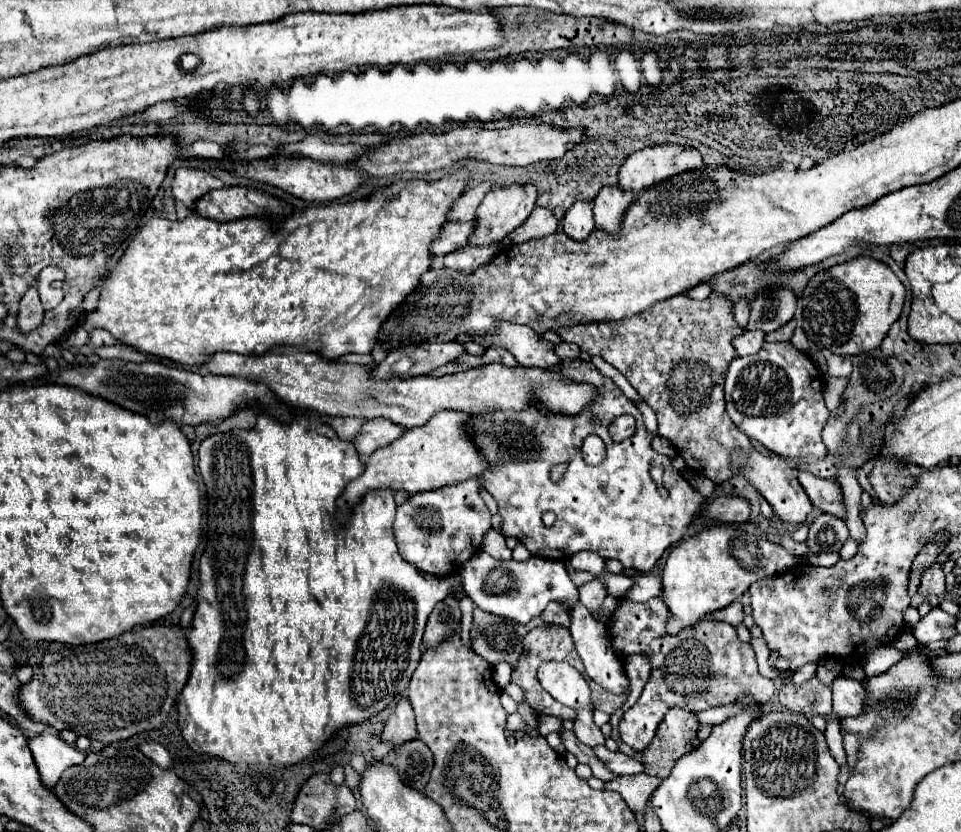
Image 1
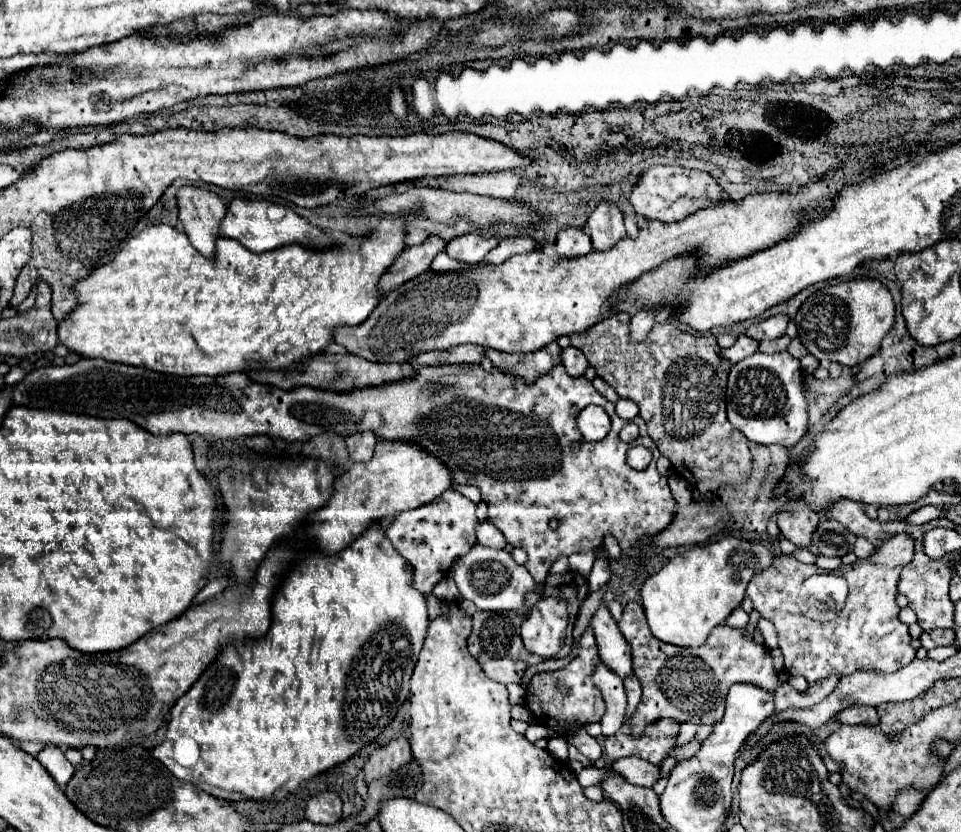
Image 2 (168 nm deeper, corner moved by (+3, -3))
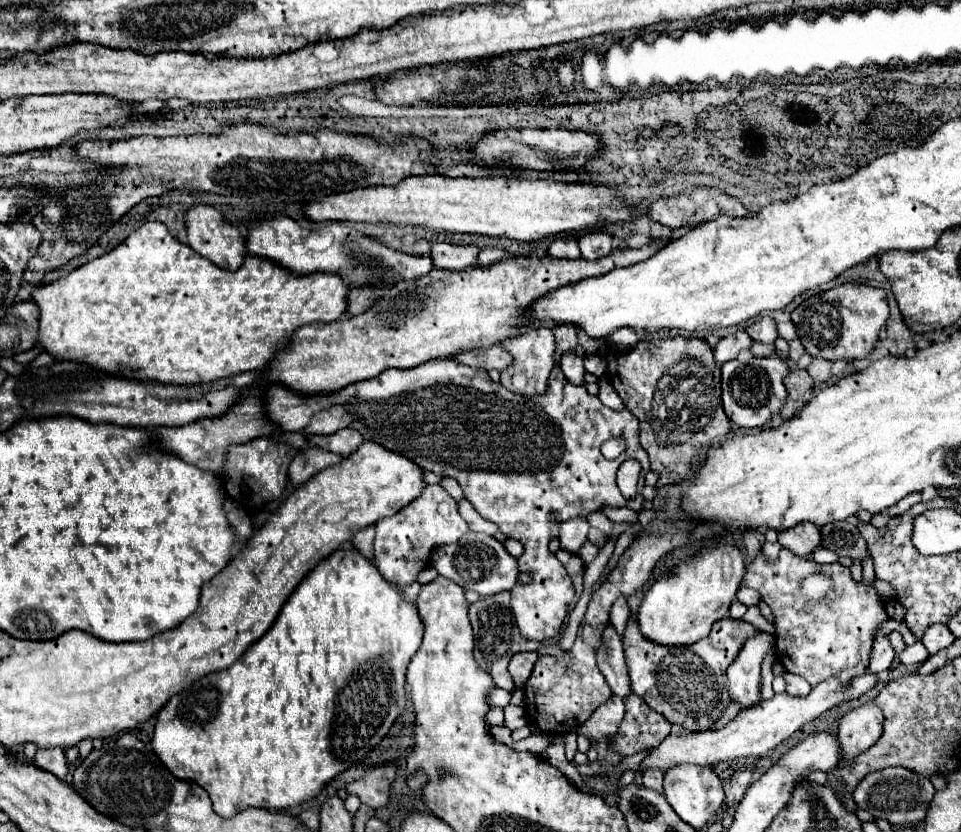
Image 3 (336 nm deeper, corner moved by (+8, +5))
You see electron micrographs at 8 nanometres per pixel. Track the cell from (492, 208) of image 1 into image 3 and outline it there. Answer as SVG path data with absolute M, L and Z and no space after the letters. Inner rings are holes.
M433 244L431 246L431 260L435 268L445 268L445 270L465 270L473 268L477 264L477 254L479 248L469 244L469 246L455 246L455 244Z

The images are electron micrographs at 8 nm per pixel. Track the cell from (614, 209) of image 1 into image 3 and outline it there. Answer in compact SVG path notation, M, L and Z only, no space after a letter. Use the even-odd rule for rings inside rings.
M587 232L579 238L579 250L581 250L581 256L589 260L597 260L597 258L603 258L607 256L613 248L611 248L611 236L607 232Z

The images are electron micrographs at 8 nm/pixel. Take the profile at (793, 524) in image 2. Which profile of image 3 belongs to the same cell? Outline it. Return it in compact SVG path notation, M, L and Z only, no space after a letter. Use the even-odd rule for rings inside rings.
M801 522L795 528L779 532L779 544L797 556L809 556L821 546L821 534L817 526Z

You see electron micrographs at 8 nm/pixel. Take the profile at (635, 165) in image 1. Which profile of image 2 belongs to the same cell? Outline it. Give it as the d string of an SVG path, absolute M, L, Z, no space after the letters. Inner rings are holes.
M656 164L644 170L630 192L630 204L634 206L634 210L648 220L660 220L660 222L682 220L688 214L726 198L728 194L724 194L724 190L716 184L716 180L708 172L668 164Z

